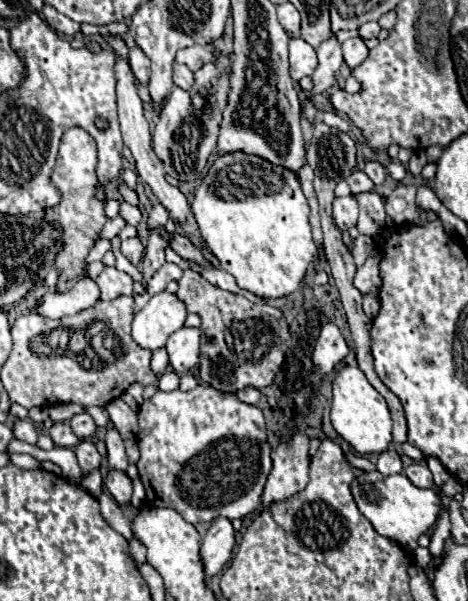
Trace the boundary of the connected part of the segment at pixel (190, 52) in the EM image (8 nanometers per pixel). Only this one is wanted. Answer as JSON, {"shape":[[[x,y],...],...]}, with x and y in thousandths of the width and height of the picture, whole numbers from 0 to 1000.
{"shape":[[[412,75],[412,78],[395,78],[378,88],[378,101],[382,105],[400,105],[408,111],[408,118],[425,115],[425,108],[434,108],[438,101],[451,101],[451,82],[442,82],[442,75]]]}

